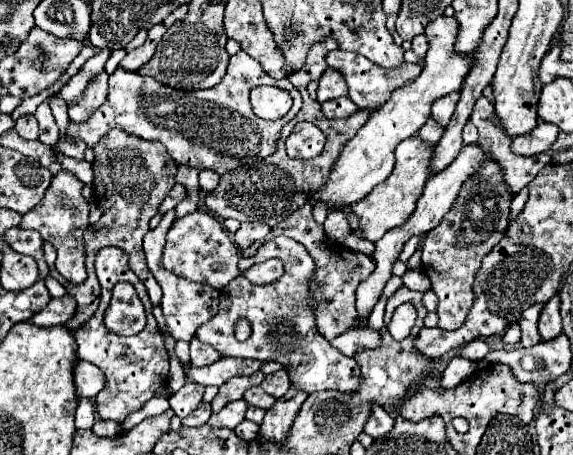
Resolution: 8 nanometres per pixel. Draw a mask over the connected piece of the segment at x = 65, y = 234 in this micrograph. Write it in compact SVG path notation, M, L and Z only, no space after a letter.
M61 170L53 176L49 190L45 192L45 198L23 216L21 226L29 230L37 230L45 242L51 242L57 250L57 270L61 276L73 284L79 284L85 280L85 248L83 248L83 232L89 226L87 214L89 214L89 204L81 196L83 182L69 170Z

